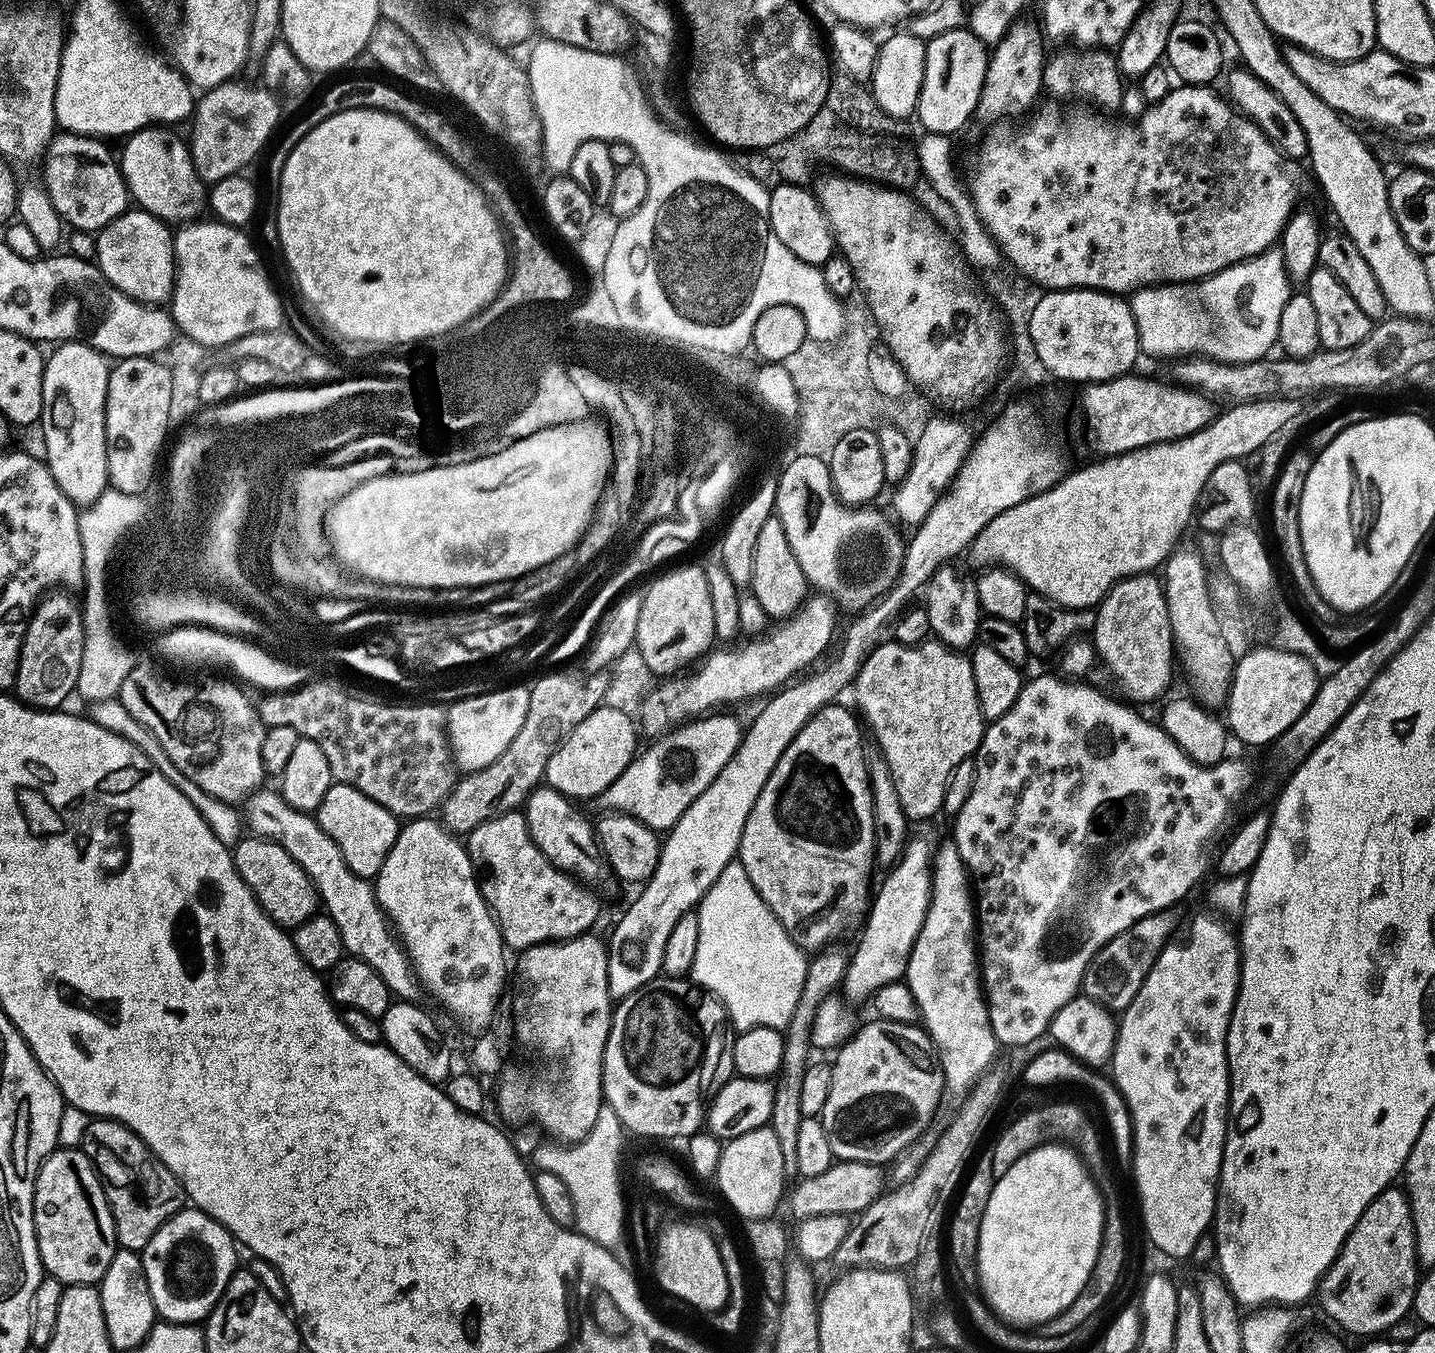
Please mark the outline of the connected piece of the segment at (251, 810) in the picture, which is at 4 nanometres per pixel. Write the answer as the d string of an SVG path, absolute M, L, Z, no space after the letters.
M261 786L243 801L242 820L249 833L282 846L282 850L286 850L286 854L290 854L290 858L294 858L294 862L306 870L316 887L317 897L322 901L323 911L332 919L334 926L338 926L338 934L342 934L345 953L358 957L366 962L366 966L374 966L374 970L378 970L378 978L386 982L393 997L415 1001L416 995L422 992L420 982L416 979L403 944L376 901L373 881L362 879L354 874L354 870L350 870L350 866L346 866L342 850L338 850L334 838L322 830L315 815L294 810L294 806L280 797L279 791L272 789L271 792L268 786Z

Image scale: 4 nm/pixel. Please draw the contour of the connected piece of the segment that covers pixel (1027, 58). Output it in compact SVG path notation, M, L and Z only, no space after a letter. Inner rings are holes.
M1021 18L1010 25L1007 34L991 49L982 94L976 107L977 121L992 124L995 120L1006 119L1007 116L1020 116L1023 112L1031 113L1037 107L1036 99L1042 95L1044 87L1046 37L1039 23L1027 24L1026 20Z

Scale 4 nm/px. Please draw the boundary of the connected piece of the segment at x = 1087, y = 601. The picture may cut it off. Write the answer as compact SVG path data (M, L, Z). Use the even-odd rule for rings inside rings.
M1272 397L1270 399L1252 400L1246 403L1232 404L1222 414L1217 413L1212 421L1208 423L1202 430L1196 431L1186 438L1170 440L1166 443L1151 444L1146 447L1138 447L1126 454L1101 457L1094 460L1094 463L1082 467L1074 472L1069 471L1063 480L1060 480L1049 491L1040 492L1036 496L1031 496L1026 502L1022 502L1018 506L1014 506L1010 510L1006 510L1002 514L998 514L998 518L994 518L987 524L985 528L976 535L975 540L970 545L970 553L978 563L984 564L980 566L1003 566L1009 572L1016 573L1025 585L1034 591L1037 595L1045 596L1048 600L1054 601L1056 604L1062 605L1064 608L1093 608L1099 605L1106 593L1118 581L1130 577L1143 575L1156 569L1159 569L1172 555L1175 548L1179 545L1179 538L1184 528L1189 524L1191 518L1193 521L1200 495L1204 491L1206 478L1214 472L1222 461L1244 460L1261 448L1261 444L1270 438L1271 434L1280 430L1282 426L1290 422L1291 418L1301 415L1302 404L1297 397Z

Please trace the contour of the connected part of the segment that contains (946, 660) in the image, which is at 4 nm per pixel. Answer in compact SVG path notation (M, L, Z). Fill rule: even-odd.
M929 638L923 644L897 644L895 642L877 643L876 649L865 658L863 666L860 668L859 674L854 681L854 689L856 688L856 704L855 707L860 707L859 715L872 727L871 738L874 744L879 748L886 762L889 764L890 774L893 776L894 787L898 790L898 799L902 804L902 810L908 816L909 821L928 820L940 807L944 804L944 795L948 792L948 779L952 776L952 771L959 766L963 760L971 761L976 755L978 746L984 737L986 721L982 710L978 706L978 690L974 686L974 670L972 669L971 659L963 651L955 648L950 648L946 644L940 643L935 638Z

